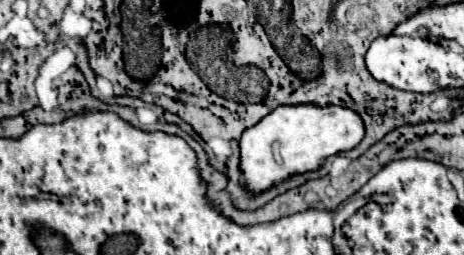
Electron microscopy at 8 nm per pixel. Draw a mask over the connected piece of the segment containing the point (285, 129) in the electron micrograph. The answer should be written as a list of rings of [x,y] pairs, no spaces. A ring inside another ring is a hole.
[[[315,103],[279,105],[241,137],[241,171],[249,191],[259,193],[287,179],[293,173],[315,171],[323,159],[339,151],[349,151],[365,135],[363,119],[349,107],[317,107]]]

